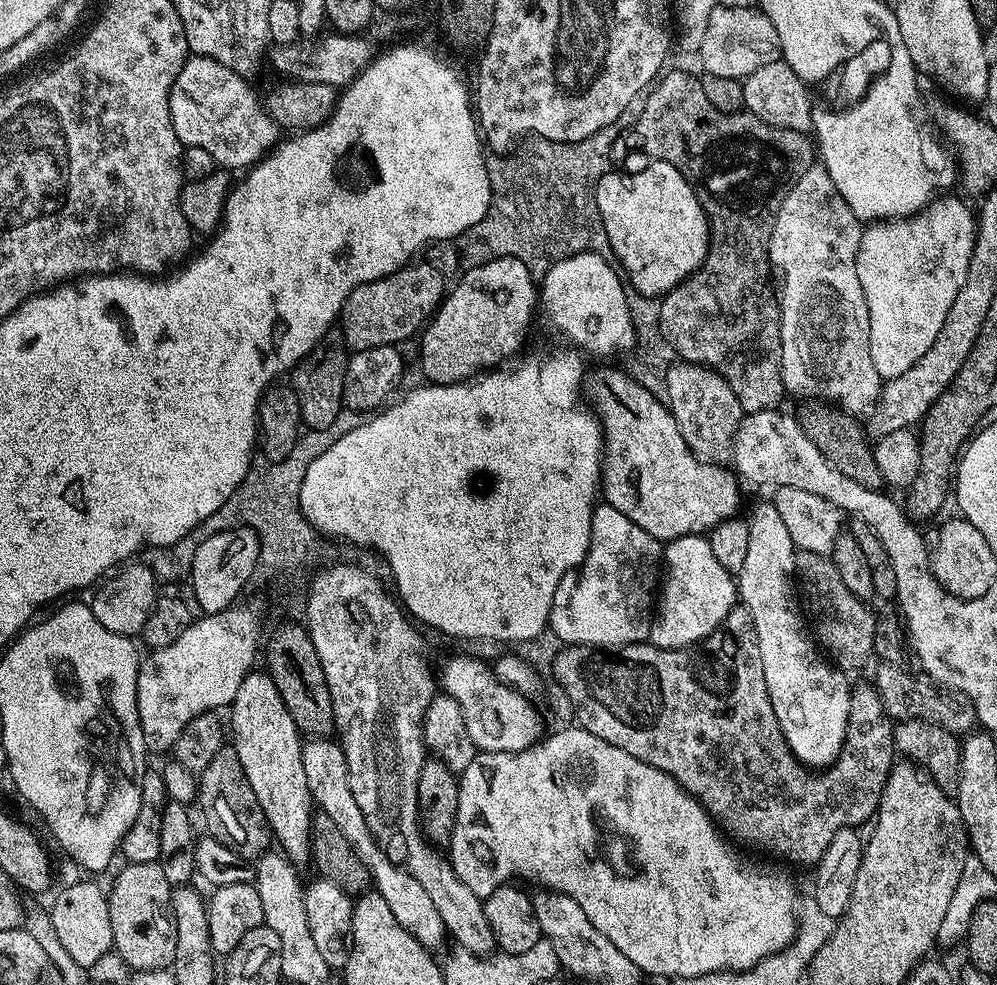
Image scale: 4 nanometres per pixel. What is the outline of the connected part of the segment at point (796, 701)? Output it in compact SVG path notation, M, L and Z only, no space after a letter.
M768 499L754 505L750 515L750 550L738 574L738 600L750 610L758 634L762 674L766 674L766 690L782 734L801 764L823 770L834 763L844 745L852 688L849 677L821 655L810 635L794 587L796 553L790 530L782 523L775 503Z

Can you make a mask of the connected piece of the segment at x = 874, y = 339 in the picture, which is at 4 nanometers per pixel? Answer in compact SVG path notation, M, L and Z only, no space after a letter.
M938 200L907 218L889 218L876 222L860 233L856 269L870 314L870 358L874 358L874 370L878 370L884 382L905 373L933 345L970 267L971 254L975 248L977 217L973 209L960 208L956 200Z

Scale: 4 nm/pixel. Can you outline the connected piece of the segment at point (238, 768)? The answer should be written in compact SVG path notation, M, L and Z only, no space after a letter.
M224 746L218 750L204 772L199 774L198 808L204 811L207 831L211 836L230 846L230 850L234 850L234 854L238 854L243 860L255 861L269 851L268 819L266 814L262 814L262 806L258 806L258 798L254 798L254 790L250 790L246 770L242 770L242 762L238 762L235 748Z

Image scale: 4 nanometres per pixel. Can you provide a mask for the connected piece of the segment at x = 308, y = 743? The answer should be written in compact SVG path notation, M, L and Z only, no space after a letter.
M308 738L302 744L302 766L306 770L306 786L310 786L313 805L325 812L333 820L334 826L338 826L338 830L346 834L346 842L358 854L358 858L362 858L370 874L371 887L382 898L382 902L390 906L394 918L398 918L402 925L402 930L414 934L416 941L424 948L437 950L436 948L443 946L448 936L442 914L438 914L438 909L430 899L430 894L426 894L422 882L418 882L418 878L411 876L407 868L391 859L366 826L366 818L362 810L358 810L358 802L354 802L354 794L350 790L348 760L344 757L343 747L333 742L335 741L330 738Z

